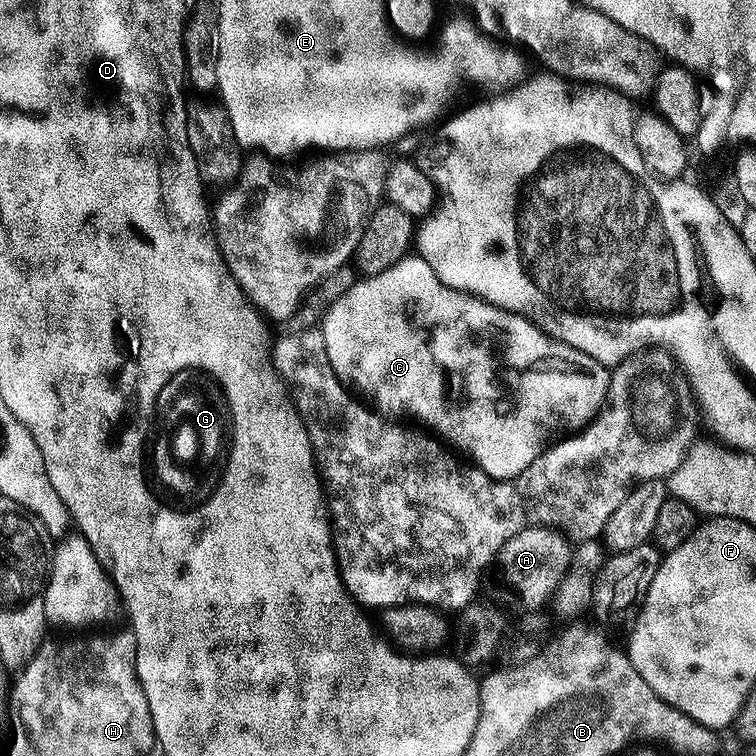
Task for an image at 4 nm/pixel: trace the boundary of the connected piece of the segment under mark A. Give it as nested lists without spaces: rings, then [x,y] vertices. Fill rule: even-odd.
[[[526,526],[502,546],[494,561],[500,580],[525,604],[525,609],[540,610],[555,597],[560,583],[572,568],[573,545],[563,532],[547,526]]]

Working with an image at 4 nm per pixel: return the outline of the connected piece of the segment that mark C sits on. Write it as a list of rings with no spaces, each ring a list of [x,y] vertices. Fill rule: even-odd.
[[[418,254],[405,256],[403,260],[390,266],[390,270],[382,270],[382,274],[357,279],[349,292],[328,308],[323,317],[322,331],[330,366],[341,384],[370,402],[371,407],[385,418],[409,416],[412,420],[421,420],[425,424],[421,424],[425,429],[431,430],[441,441],[451,445],[457,453],[465,452],[472,459],[469,461],[483,470],[491,480],[515,480],[522,474],[522,470],[526,470],[526,466],[530,466],[530,462],[534,462],[534,458],[544,453],[553,437],[565,430],[579,430],[585,424],[589,424],[595,418],[596,413],[605,407],[608,398],[610,372],[605,365],[590,358],[590,354],[582,354],[582,350],[574,350],[568,344],[547,336],[543,330],[531,324],[524,316],[488,304],[485,300],[471,296],[469,292],[460,292],[456,288],[446,286],[438,278],[438,274],[434,274],[434,270]]]

